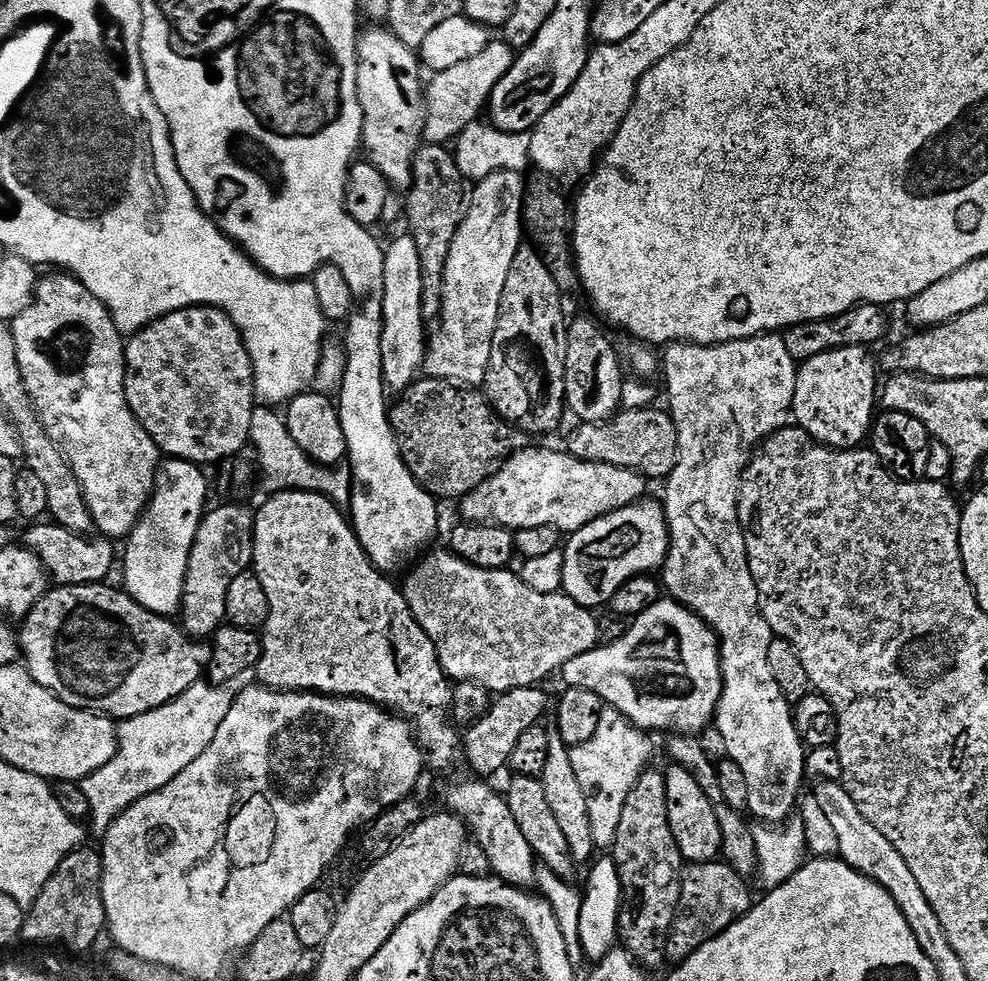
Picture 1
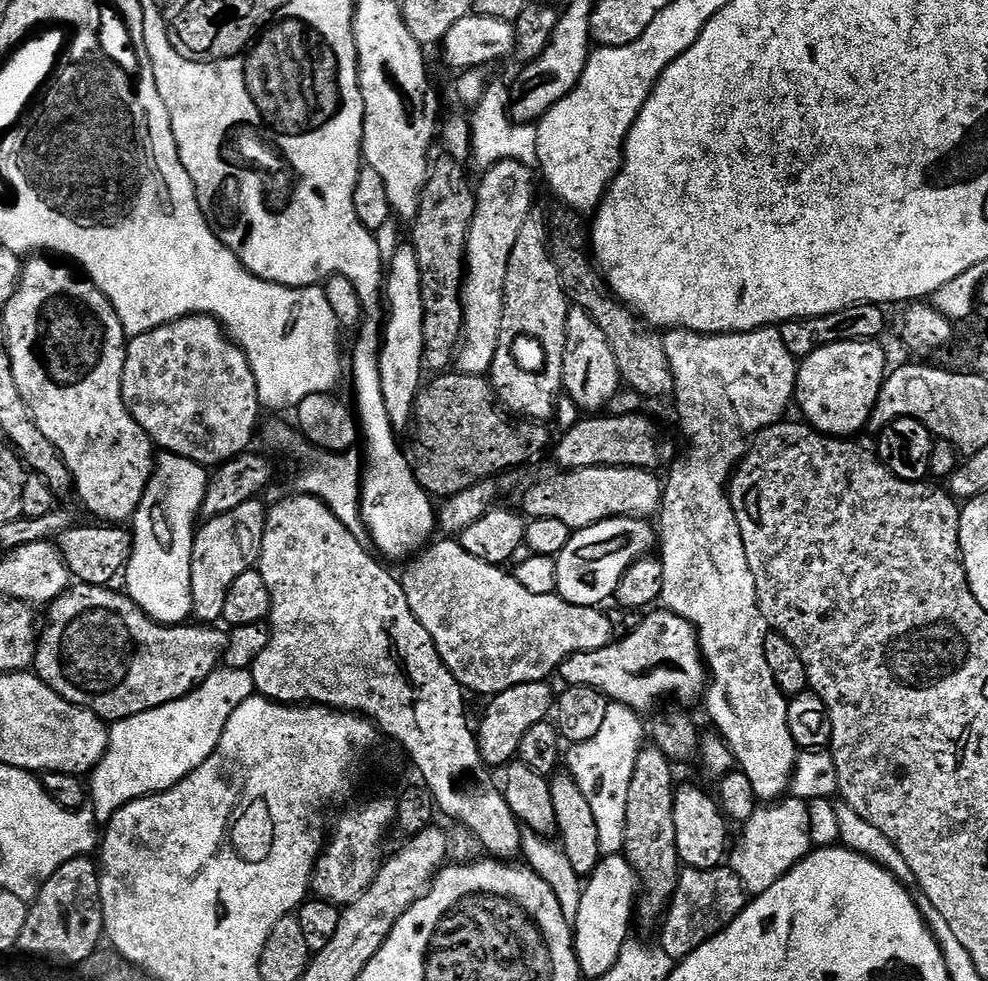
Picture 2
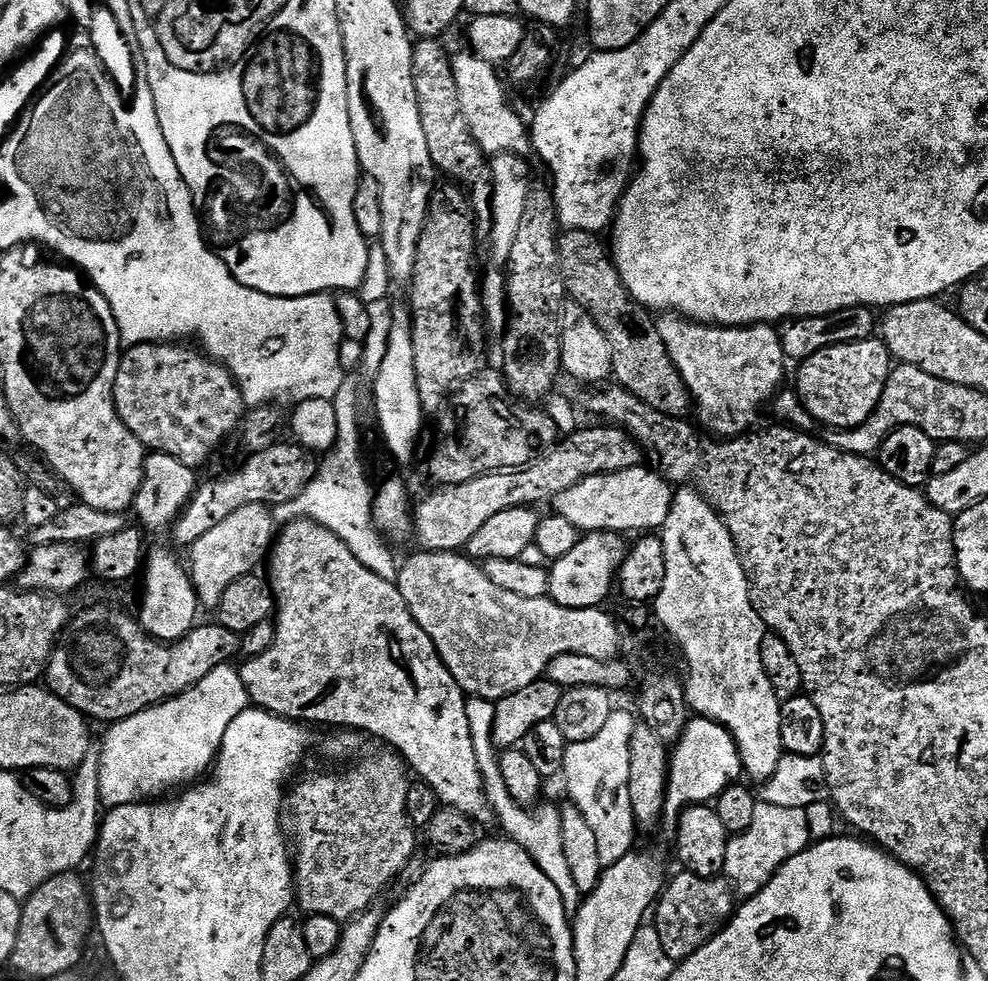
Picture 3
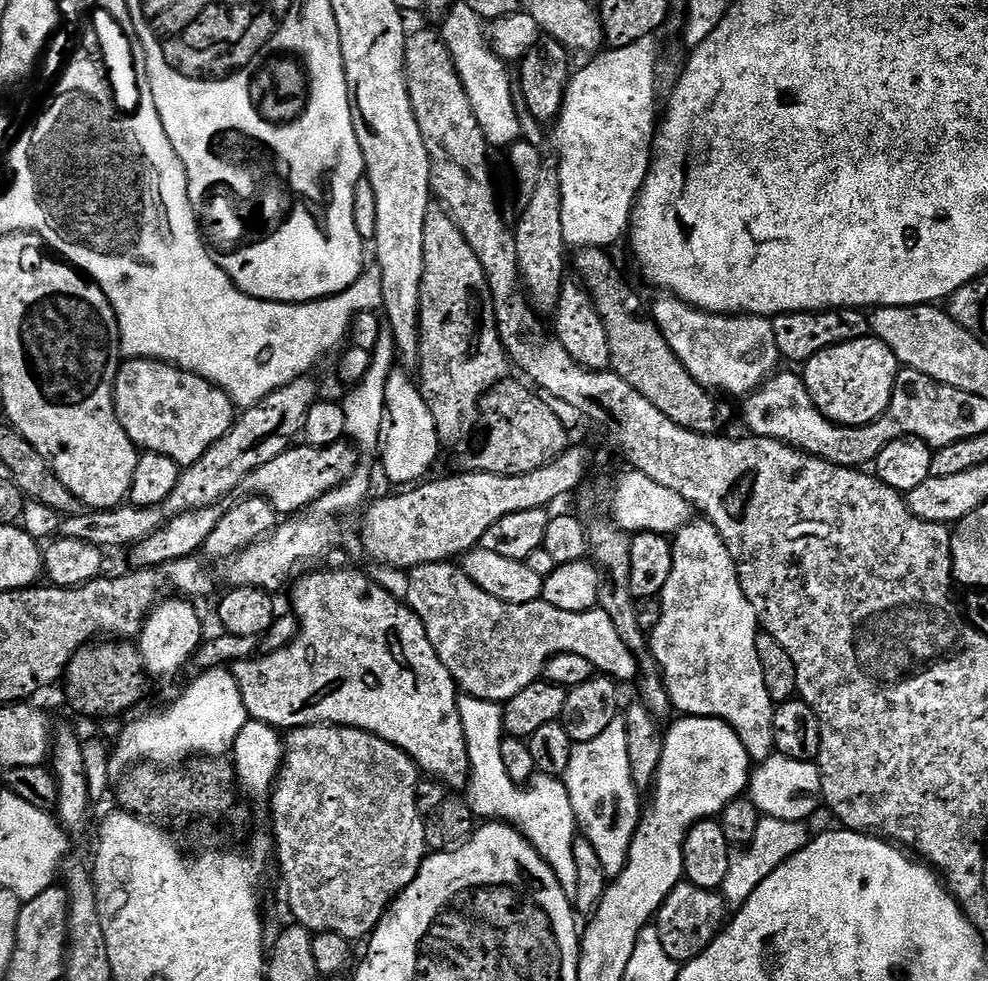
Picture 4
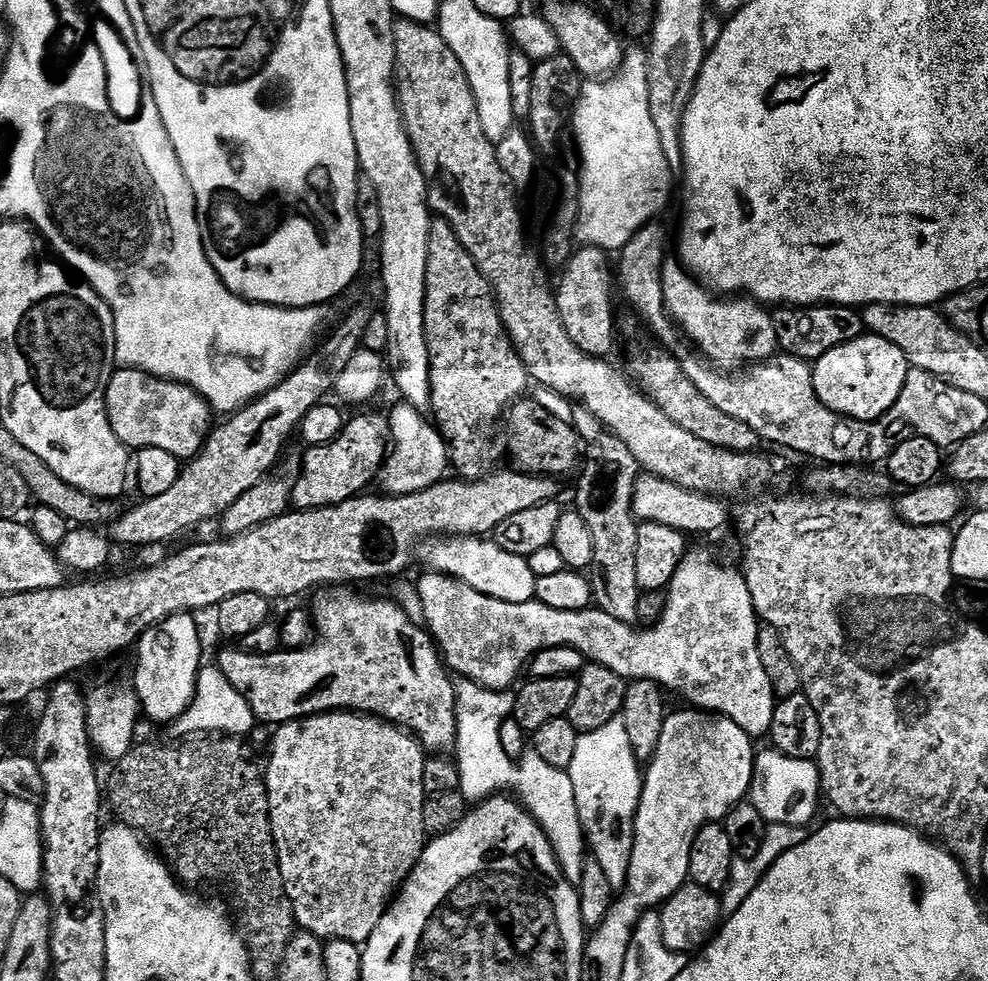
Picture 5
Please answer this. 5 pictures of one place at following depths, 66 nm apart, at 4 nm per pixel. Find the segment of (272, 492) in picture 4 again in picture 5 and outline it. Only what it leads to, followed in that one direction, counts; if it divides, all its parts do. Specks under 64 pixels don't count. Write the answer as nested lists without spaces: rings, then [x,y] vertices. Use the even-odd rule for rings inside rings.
[[[356,416],[345,423],[339,436],[329,444],[318,444],[307,449],[300,473],[294,476],[291,507],[325,508],[341,504],[361,495],[377,475],[381,475],[390,445],[390,420],[384,416]]]

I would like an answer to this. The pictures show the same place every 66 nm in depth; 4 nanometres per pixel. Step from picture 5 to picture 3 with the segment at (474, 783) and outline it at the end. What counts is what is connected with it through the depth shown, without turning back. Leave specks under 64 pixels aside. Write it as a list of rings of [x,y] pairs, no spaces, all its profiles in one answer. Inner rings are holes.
[[[479,698],[466,699],[466,718],[470,718],[470,734],[474,738],[474,750],[478,754],[478,766],[484,779],[488,802],[492,806],[498,824],[500,820],[501,826],[504,827],[503,835],[518,846],[522,846],[522,850],[526,850],[526,854],[530,854],[530,858],[534,858],[534,862],[542,870],[542,874],[546,874],[546,878],[550,878],[550,882],[554,882],[558,894],[562,894],[562,902],[566,911],[574,914],[580,909],[582,897],[578,885],[574,882],[574,877],[570,874],[570,865],[566,862],[566,850],[562,846],[560,808],[557,805],[541,803],[535,811],[531,812],[527,807],[516,802],[510,796],[509,790],[506,790],[498,759],[498,749],[492,742],[493,701]]]

